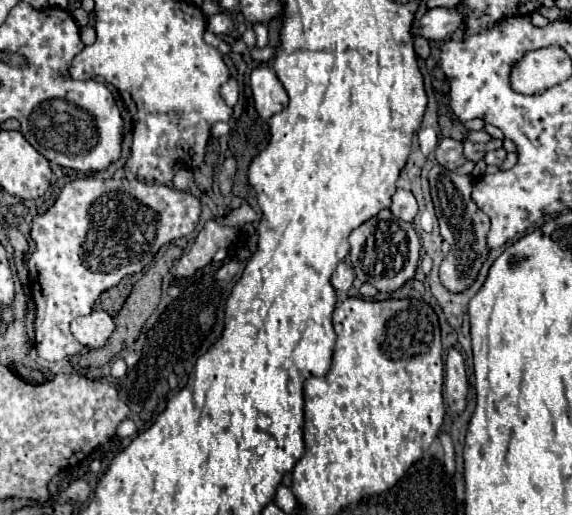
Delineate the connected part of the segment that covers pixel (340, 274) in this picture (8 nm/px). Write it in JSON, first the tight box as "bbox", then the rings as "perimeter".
{"bbox":[331,262,353,290],"perimeter":[[[341,262],[331,276],[331,284],[335,290],[349,290],[353,284],[353,268],[349,262]]]}

